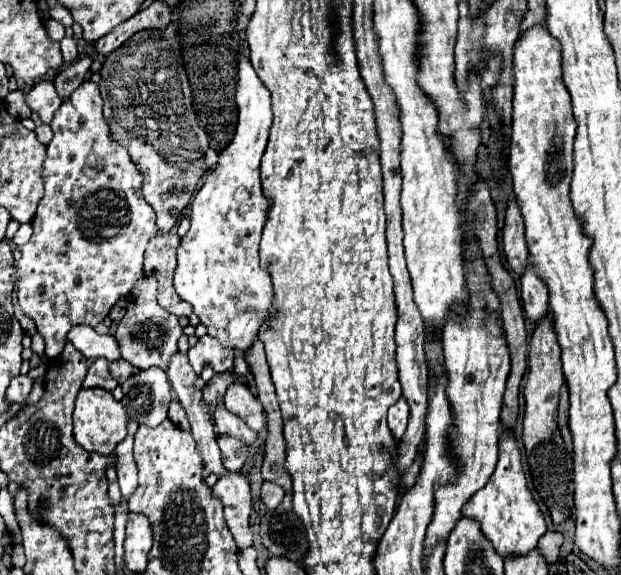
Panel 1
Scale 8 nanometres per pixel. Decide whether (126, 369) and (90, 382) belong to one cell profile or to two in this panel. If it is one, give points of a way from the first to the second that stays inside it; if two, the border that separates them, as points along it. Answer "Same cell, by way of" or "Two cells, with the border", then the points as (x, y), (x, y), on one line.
Two cells, with the border (109, 362), (109, 371), (112, 373), (112, 376), (119, 382), (119, 385)

